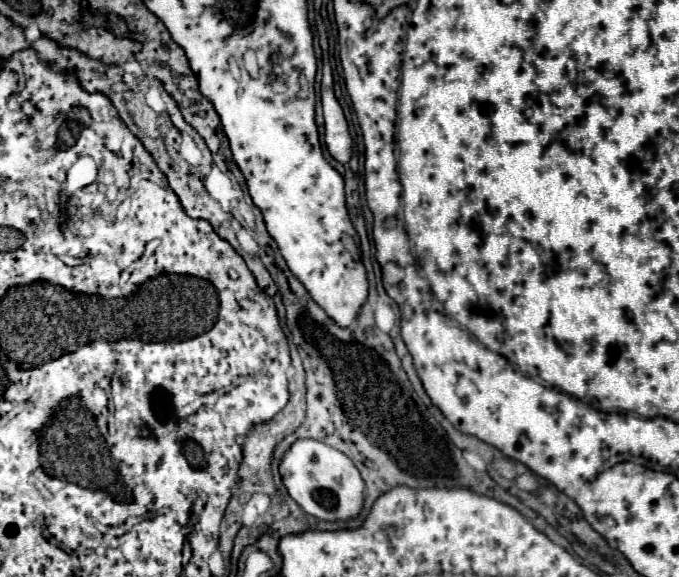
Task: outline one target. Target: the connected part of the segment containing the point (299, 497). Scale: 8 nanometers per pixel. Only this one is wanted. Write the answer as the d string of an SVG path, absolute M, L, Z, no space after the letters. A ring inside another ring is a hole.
M296 440L280 464L282 480L290 496L308 514L326 522L344 522L360 514L364 506L364 482L352 460L316 440Z

